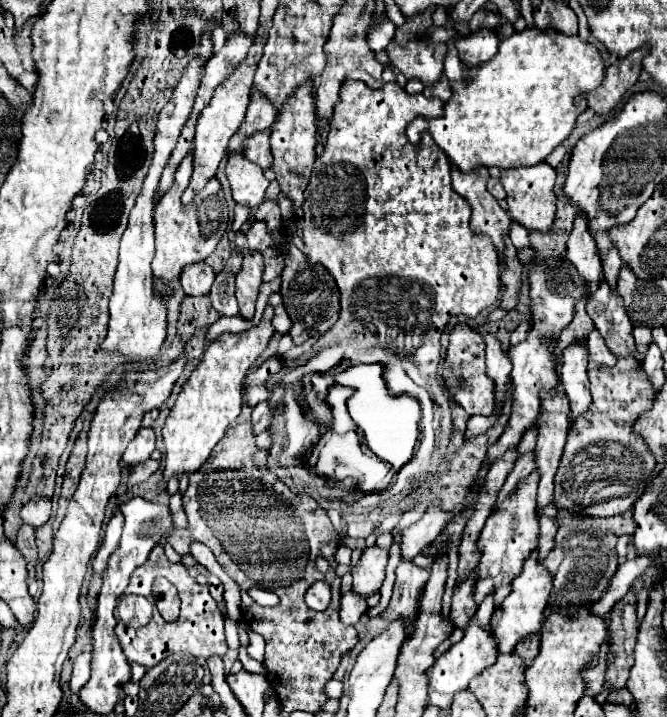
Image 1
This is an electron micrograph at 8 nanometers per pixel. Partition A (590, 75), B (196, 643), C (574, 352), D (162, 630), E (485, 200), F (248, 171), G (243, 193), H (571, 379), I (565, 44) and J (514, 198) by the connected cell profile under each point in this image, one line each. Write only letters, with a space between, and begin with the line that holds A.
A I
B D
C H
E
F G
J

